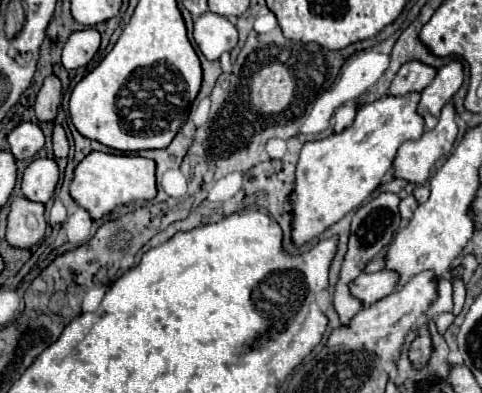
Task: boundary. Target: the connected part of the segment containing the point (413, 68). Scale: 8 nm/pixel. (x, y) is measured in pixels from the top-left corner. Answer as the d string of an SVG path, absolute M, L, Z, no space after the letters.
M409 60L405 62L397 76L393 78L391 82L391 88L389 88L389 94L393 96L403 96L403 94L409 94L409 92L421 92L425 86L429 86L429 82L435 78L437 70L419 62L419 60Z

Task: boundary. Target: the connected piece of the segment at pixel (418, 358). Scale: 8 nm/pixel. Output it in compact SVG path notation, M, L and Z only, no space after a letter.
M419 326L419 336L417 340L413 340L411 344L411 350L409 350L409 360L421 368L425 366L425 362L429 360L429 354L431 354L431 338L429 338L429 332L427 332L427 326Z

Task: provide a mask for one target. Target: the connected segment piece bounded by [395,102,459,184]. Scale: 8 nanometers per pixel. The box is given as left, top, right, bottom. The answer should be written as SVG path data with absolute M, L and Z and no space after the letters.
M449 102L441 110L441 118L433 130L423 132L417 140L405 142L395 158L395 178L403 178L411 184L425 184L433 164L453 148L459 132L455 118L455 106Z

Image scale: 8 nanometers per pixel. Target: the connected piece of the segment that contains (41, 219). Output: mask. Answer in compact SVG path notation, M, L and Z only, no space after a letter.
M23 196L11 202L11 212L7 220L7 242L13 248L29 248L37 244L47 230L45 208L39 202L31 202Z

